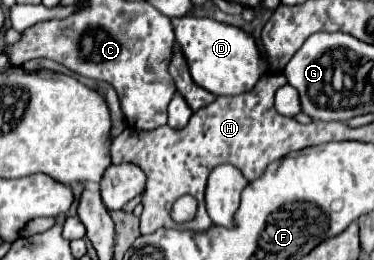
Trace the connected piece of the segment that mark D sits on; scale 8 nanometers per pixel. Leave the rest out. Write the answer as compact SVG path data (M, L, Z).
M185 16L185 22L181 18L173 18L171 24L175 30L175 46L183 52L193 82L209 90L211 94L243 94L251 90L255 82L263 76L265 62L257 52L255 40L243 30L211 18L195 16Z

